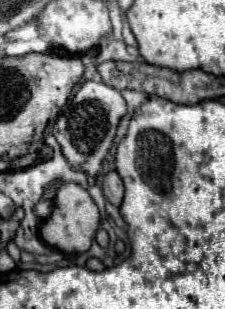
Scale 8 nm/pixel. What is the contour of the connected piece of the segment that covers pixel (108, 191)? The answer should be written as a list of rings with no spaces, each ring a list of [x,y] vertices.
[[[110,171],[106,173],[104,177],[104,183],[102,183],[102,189],[104,189],[104,195],[106,199],[112,203],[112,205],[120,205],[122,203],[122,197],[124,197],[124,185],[122,185],[122,179],[116,171]]]

